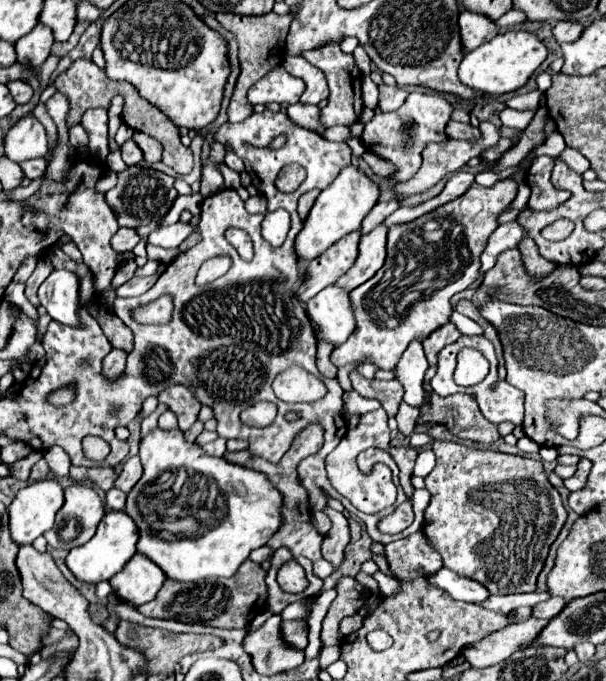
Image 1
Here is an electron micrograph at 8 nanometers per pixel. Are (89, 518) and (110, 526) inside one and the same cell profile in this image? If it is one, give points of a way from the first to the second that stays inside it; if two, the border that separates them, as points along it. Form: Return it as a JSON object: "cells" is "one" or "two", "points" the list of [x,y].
{"cells":"two","points":[[68,550],[78,548],[93,538],[107,510]]}

